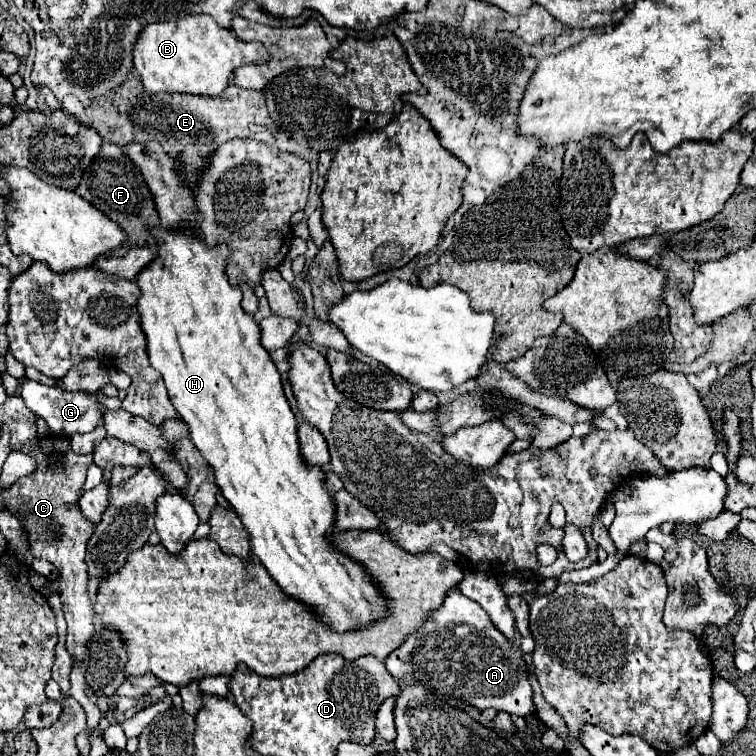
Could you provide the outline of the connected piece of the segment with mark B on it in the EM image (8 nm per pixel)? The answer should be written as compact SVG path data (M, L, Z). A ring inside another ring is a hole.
M194 14L166 22L148 24L134 48L132 62L148 92L182 92L216 96L228 84L232 70L248 62L266 62L268 50L260 42L244 42L222 28L208 14Z

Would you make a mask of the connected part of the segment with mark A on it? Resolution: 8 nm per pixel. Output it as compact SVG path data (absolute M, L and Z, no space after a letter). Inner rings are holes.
M456 588L446 592L442 606L436 608L384 664L398 682L424 684L440 696L462 700L478 710L494 708L518 716L536 712L532 688L526 678L528 662L524 652L520 660L520 648L514 648L512 642L500 636L482 606L460 594Z

